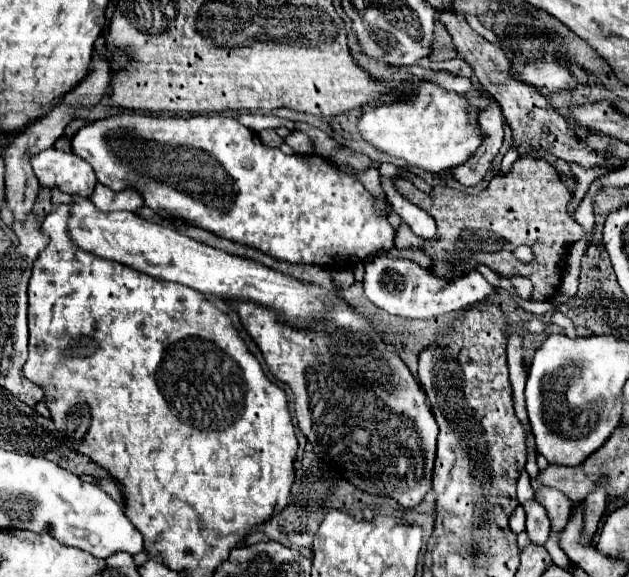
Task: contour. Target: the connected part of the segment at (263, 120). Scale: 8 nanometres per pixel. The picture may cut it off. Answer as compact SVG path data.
M246 113L246 115L238 115L238 121L244 127L248 127L248 129L252 129L256 133L260 133L264 129L278 129L278 127L286 127L290 131L296 131L294 121L288 121L288 119L270 115L270 113L268 115L262 115L262 113Z

